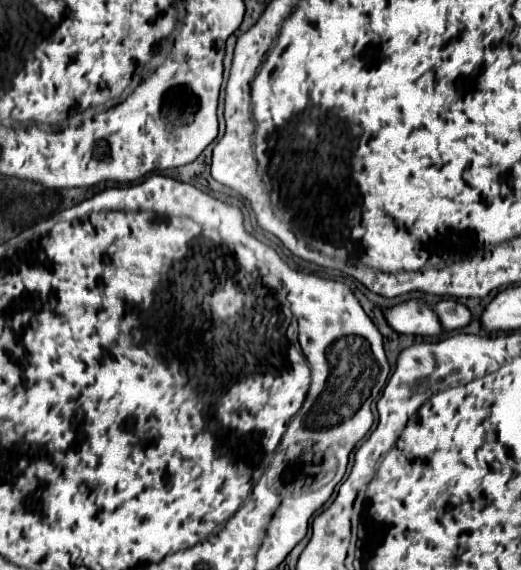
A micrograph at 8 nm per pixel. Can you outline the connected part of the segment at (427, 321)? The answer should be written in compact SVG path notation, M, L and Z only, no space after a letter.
M410 299L406 303L384 309L384 315L390 327L404 335L440 335L442 333L442 325L440 321L436 321L436 313L432 313L432 305L420 299Z

